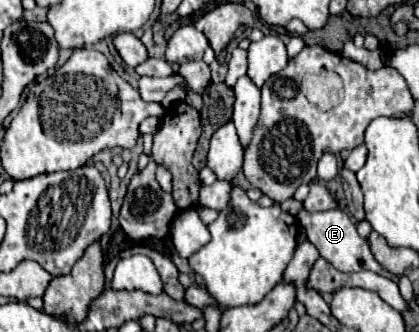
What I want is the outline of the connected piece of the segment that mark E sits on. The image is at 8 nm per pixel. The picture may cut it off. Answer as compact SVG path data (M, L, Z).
M301 210L297 214L297 220L299 224L303 226L305 234L307 234L307 240L319 250L319 254L329 260L337 270L341 272L361 272L361 270L371 270L371 272L377 272L381 276L389 276L389 272L385 272L375 260L373 260L373 254L369 252L369 244L357 234L357 228L355 228L355 222L343 212L343 210L325 210L325 212L317 212L317 214L311 214L311 212L305 212Z

